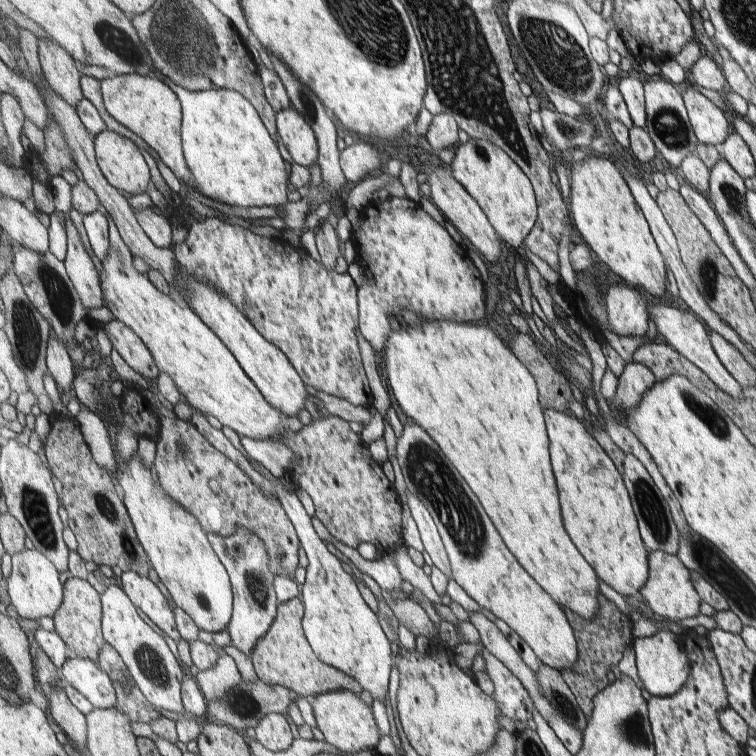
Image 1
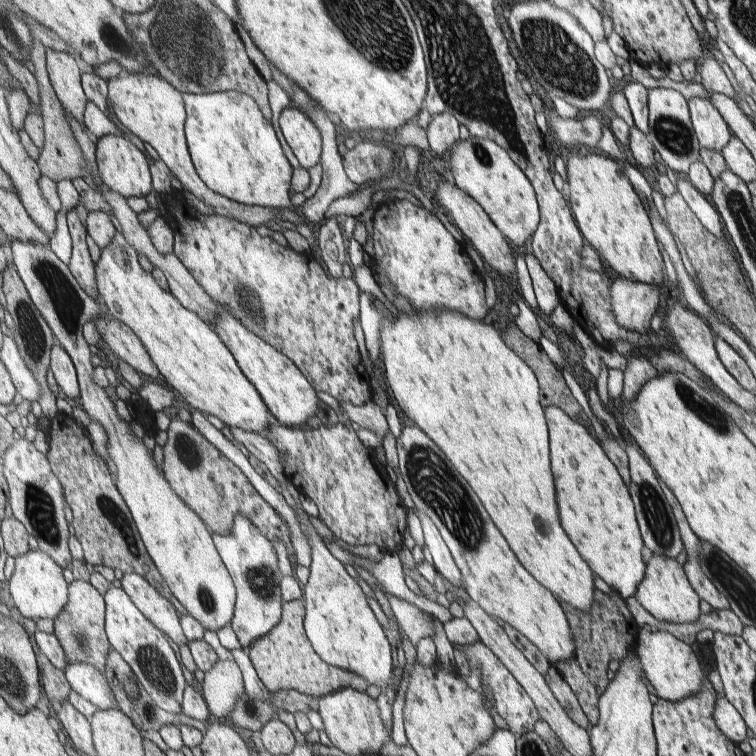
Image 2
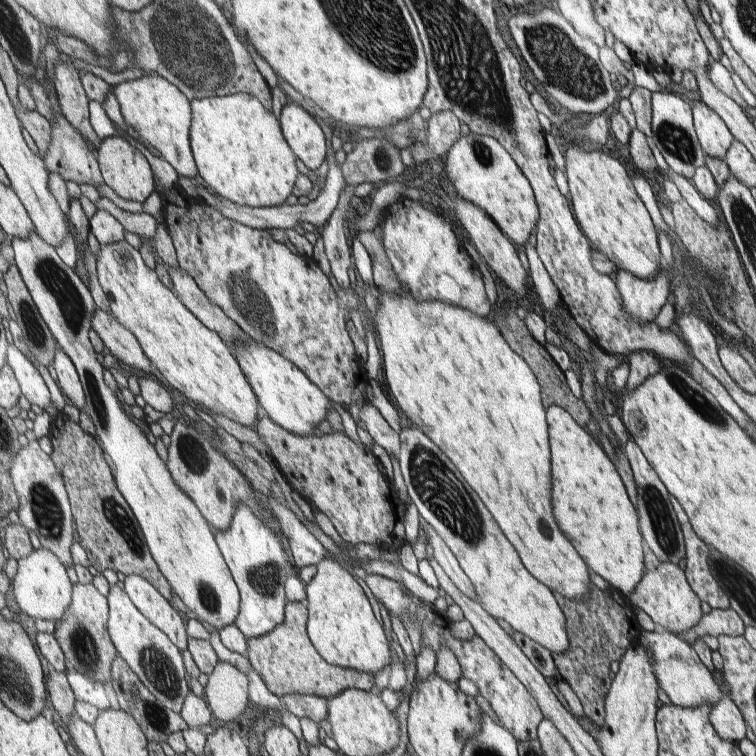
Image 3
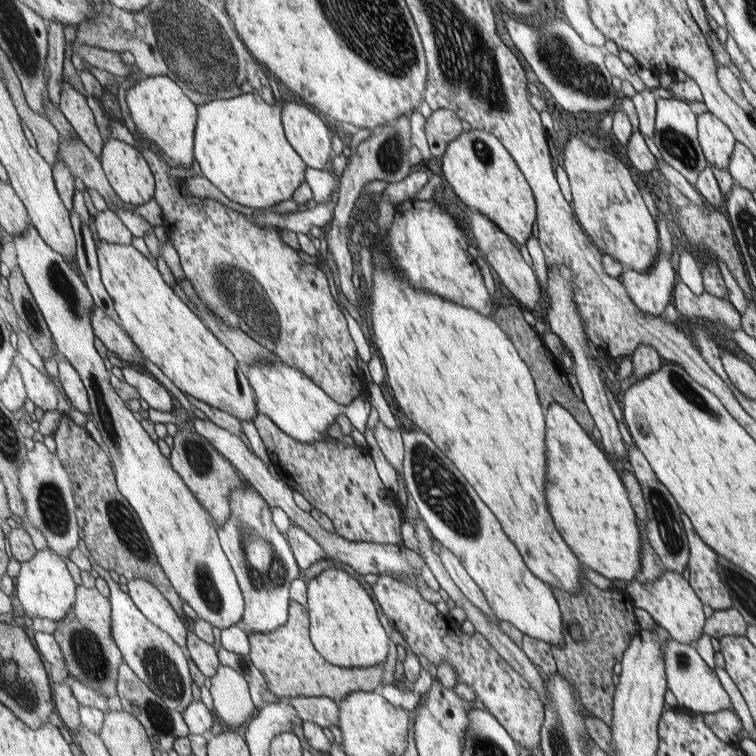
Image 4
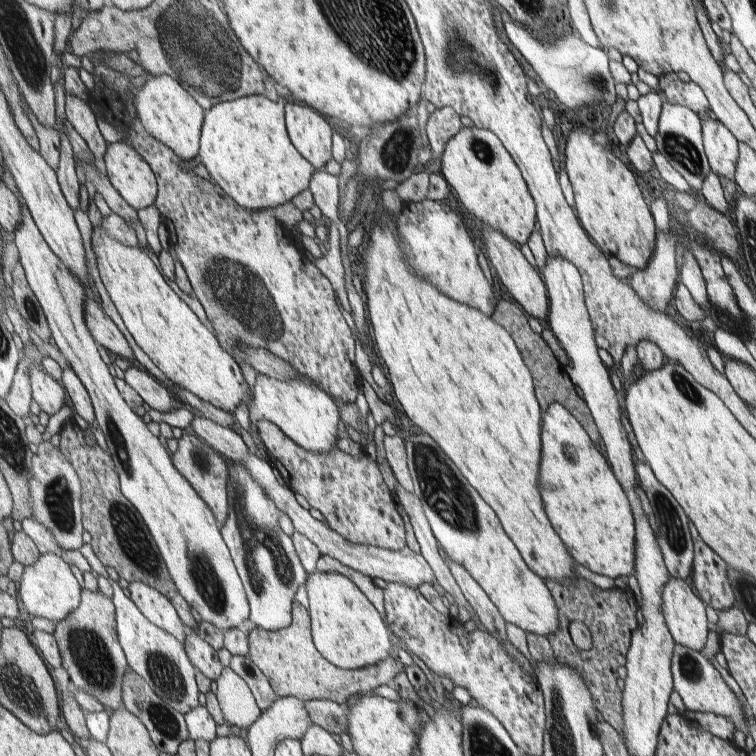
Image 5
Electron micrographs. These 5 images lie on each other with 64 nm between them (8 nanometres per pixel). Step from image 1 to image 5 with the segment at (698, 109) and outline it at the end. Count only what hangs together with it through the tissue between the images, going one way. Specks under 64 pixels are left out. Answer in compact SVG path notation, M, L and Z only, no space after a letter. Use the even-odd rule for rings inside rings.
M701 121L702 146L711 172L734 182L738 140L719 121Z

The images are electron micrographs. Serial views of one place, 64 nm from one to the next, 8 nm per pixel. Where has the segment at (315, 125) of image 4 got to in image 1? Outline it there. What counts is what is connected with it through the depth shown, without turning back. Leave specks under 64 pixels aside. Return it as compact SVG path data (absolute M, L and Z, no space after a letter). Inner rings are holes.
M293 106L276 113L276 119L288 159L311 168L320 155L318 136L311 122Z

